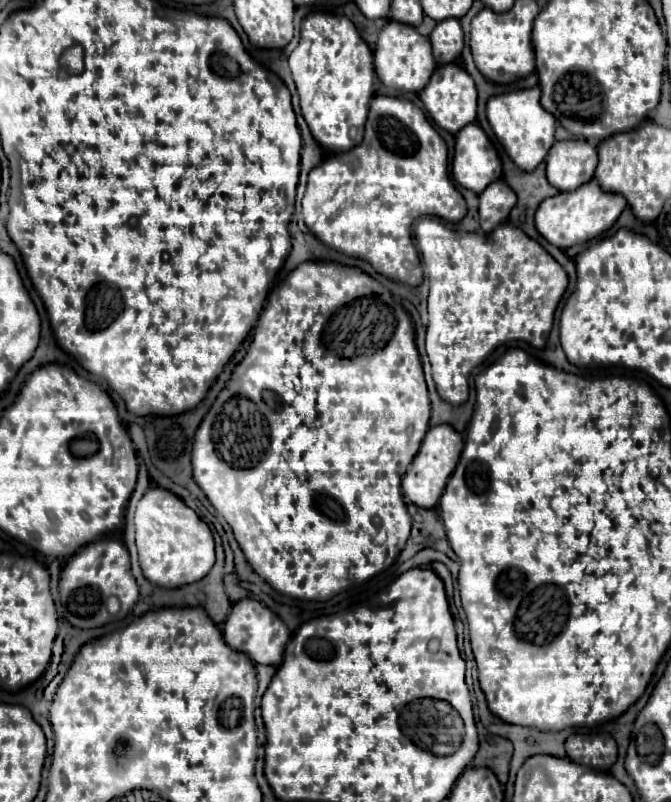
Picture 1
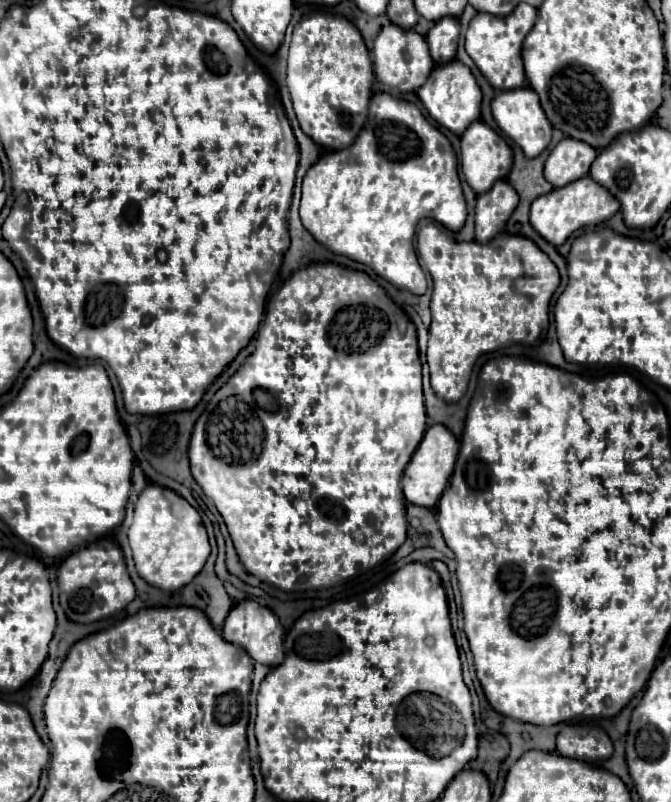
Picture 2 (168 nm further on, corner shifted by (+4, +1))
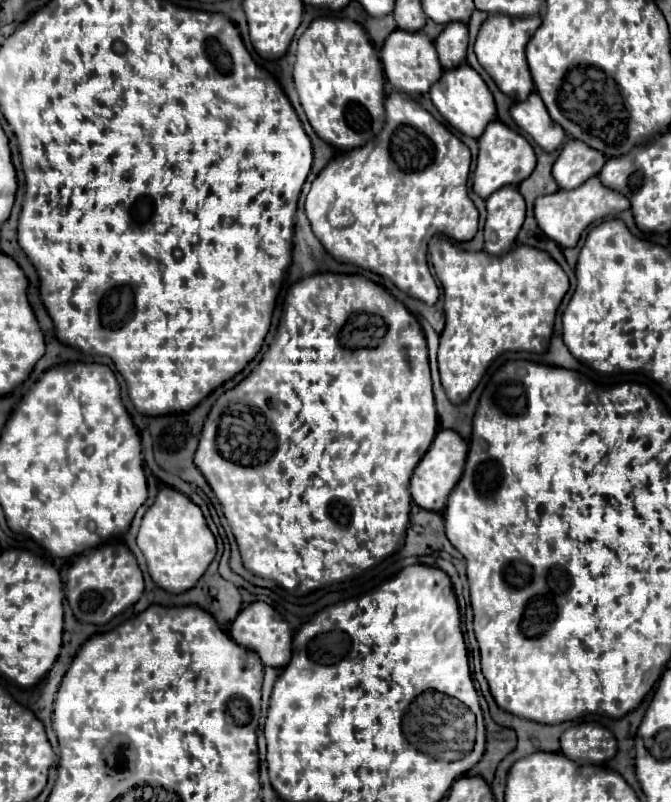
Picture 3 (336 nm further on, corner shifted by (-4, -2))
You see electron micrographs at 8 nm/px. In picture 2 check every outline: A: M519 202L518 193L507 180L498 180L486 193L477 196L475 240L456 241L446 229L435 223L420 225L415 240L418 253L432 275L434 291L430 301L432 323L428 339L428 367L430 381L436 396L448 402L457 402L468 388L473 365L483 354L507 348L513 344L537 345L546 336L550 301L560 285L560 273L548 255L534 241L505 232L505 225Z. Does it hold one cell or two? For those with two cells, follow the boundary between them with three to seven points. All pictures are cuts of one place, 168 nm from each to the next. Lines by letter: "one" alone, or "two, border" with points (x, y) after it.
A: two, border (503, 231), (495, 234), (485, 243), (474, 240)

